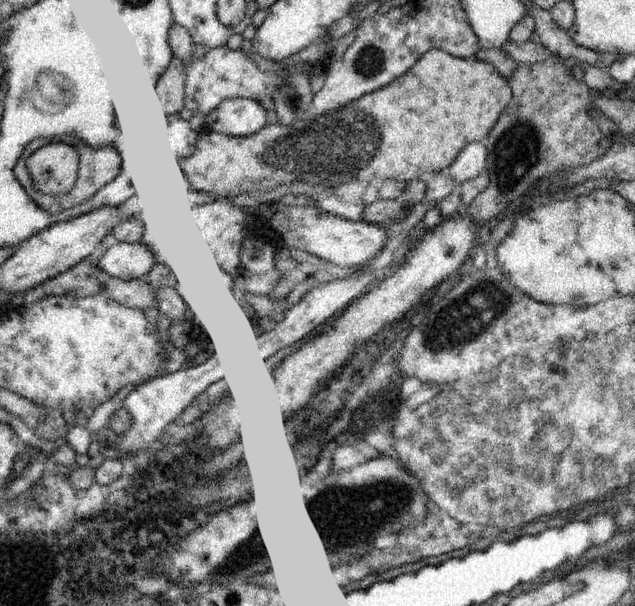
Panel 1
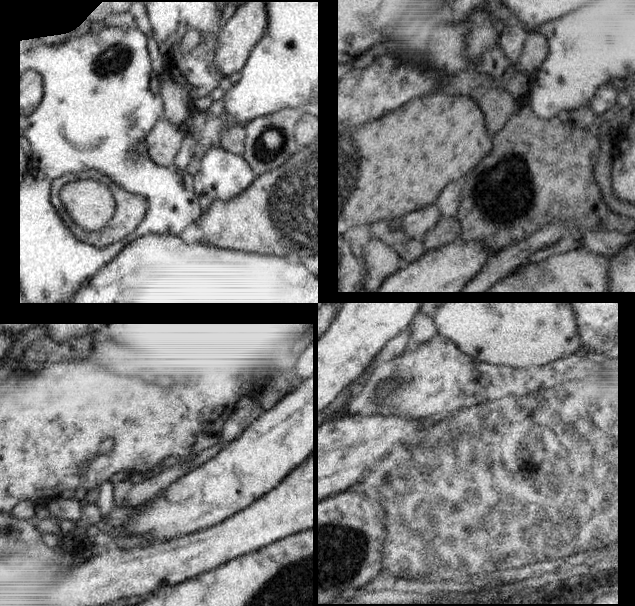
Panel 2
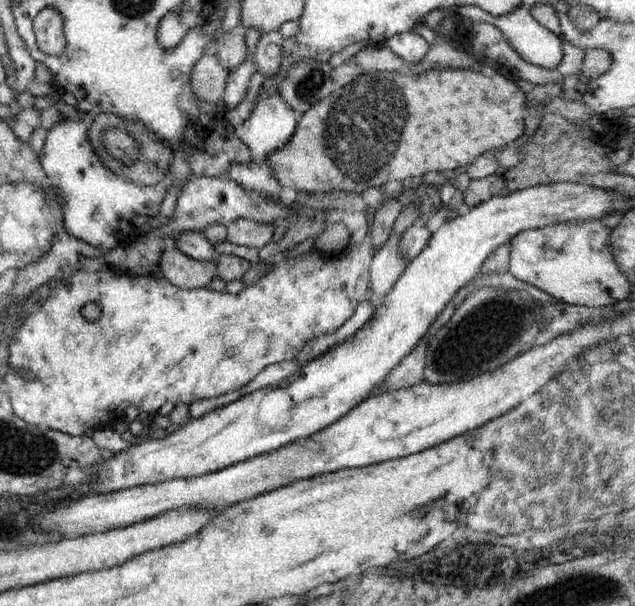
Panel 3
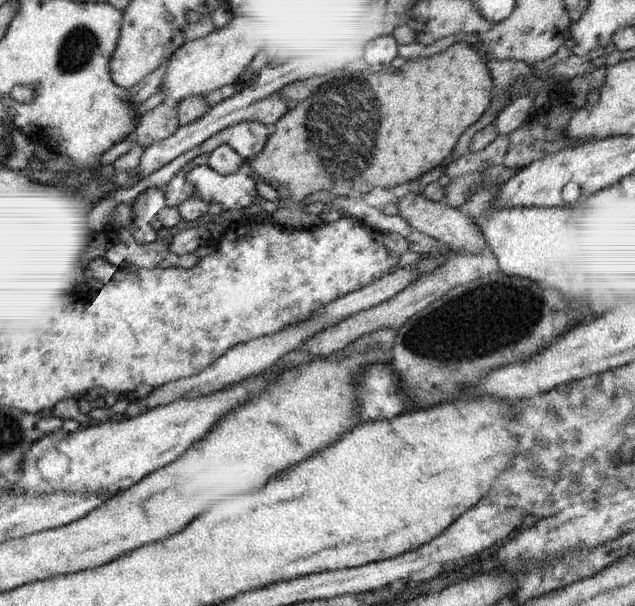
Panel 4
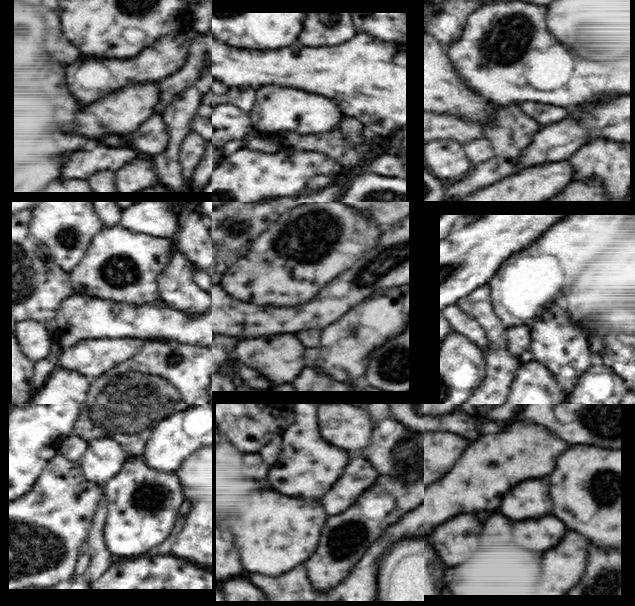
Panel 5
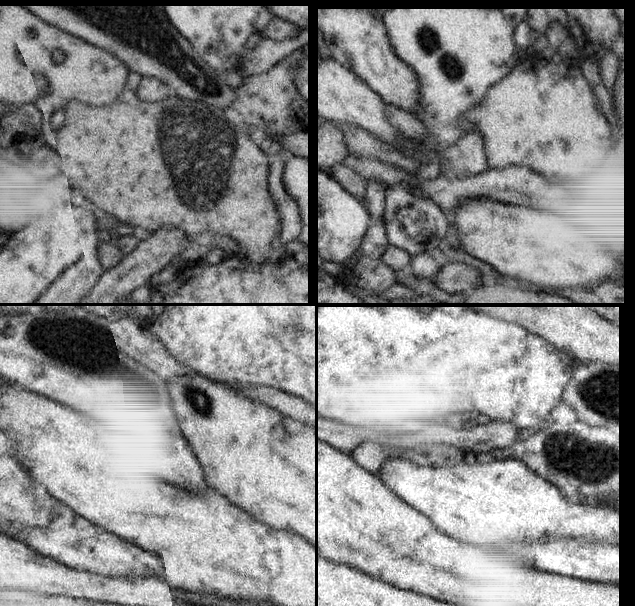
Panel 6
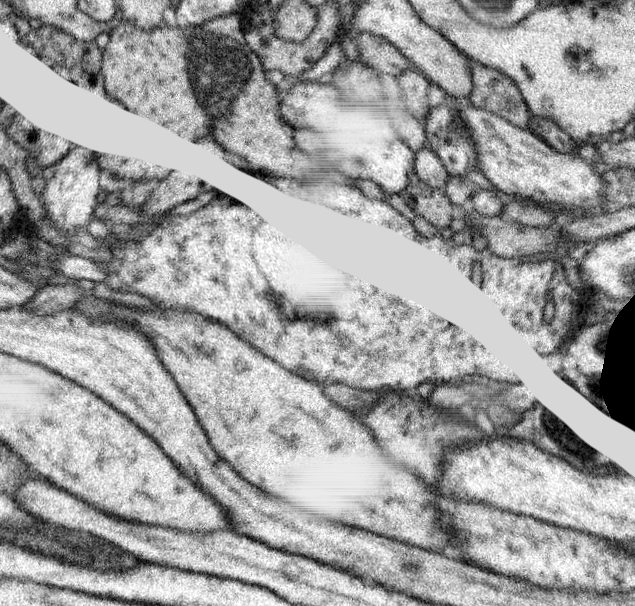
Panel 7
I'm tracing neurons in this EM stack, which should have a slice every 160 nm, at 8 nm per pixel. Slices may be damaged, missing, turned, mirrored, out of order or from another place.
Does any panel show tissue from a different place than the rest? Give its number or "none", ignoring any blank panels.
5

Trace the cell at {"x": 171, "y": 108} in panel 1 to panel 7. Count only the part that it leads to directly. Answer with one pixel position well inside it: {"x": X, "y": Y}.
{"x": 375, "y": 53}

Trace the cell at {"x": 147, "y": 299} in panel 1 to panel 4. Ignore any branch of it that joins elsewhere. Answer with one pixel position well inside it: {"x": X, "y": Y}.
{"x": 139, "y": 256}

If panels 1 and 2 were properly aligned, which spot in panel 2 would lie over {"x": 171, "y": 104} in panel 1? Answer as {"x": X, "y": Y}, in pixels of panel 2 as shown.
{"x": 160, "y": 155}

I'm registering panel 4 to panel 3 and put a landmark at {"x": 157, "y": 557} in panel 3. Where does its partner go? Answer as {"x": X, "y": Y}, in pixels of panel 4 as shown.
{"x": 145, "y": 542}

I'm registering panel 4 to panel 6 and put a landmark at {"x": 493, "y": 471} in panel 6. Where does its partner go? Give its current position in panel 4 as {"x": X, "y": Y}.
{"x": 64, "y": 437}

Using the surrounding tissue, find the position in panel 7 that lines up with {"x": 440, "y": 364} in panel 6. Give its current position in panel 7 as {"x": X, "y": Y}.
{"x": 452, "y": 335}

